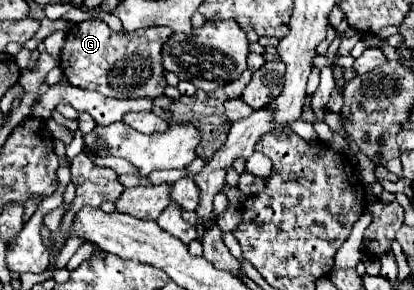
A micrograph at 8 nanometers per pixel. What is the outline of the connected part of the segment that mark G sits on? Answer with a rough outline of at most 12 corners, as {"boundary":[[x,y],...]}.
{"boundary":[[69,28],[59,58],[75,88],[155,98],[171,28]]}

